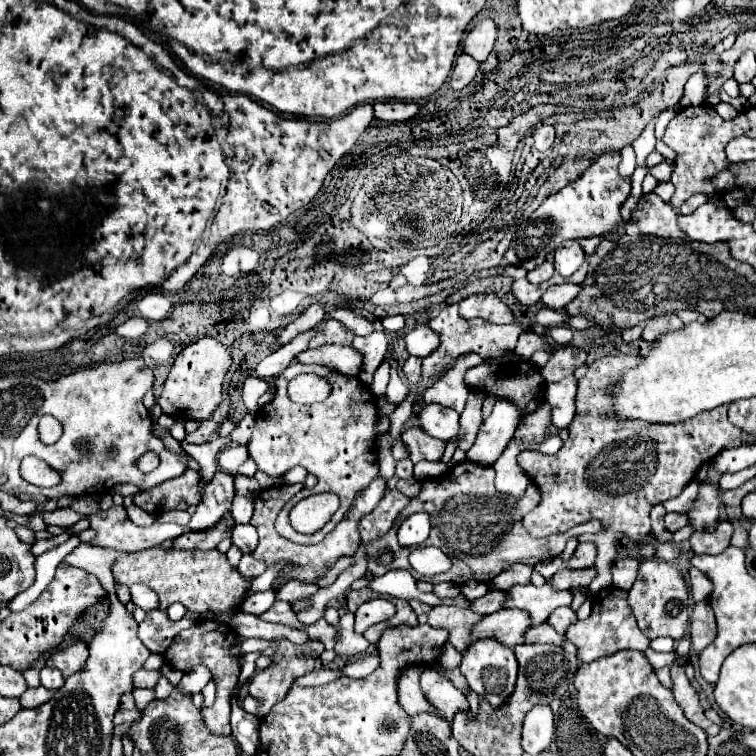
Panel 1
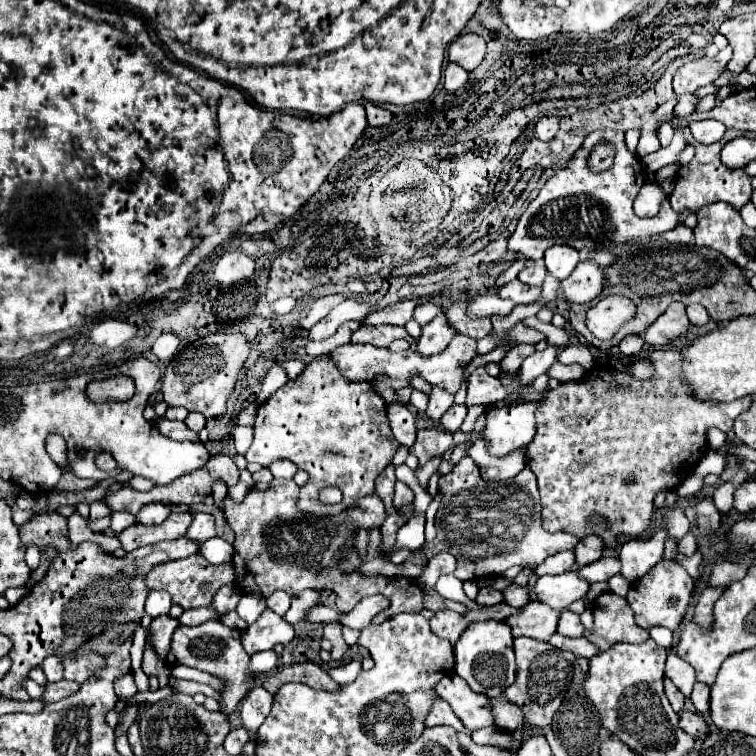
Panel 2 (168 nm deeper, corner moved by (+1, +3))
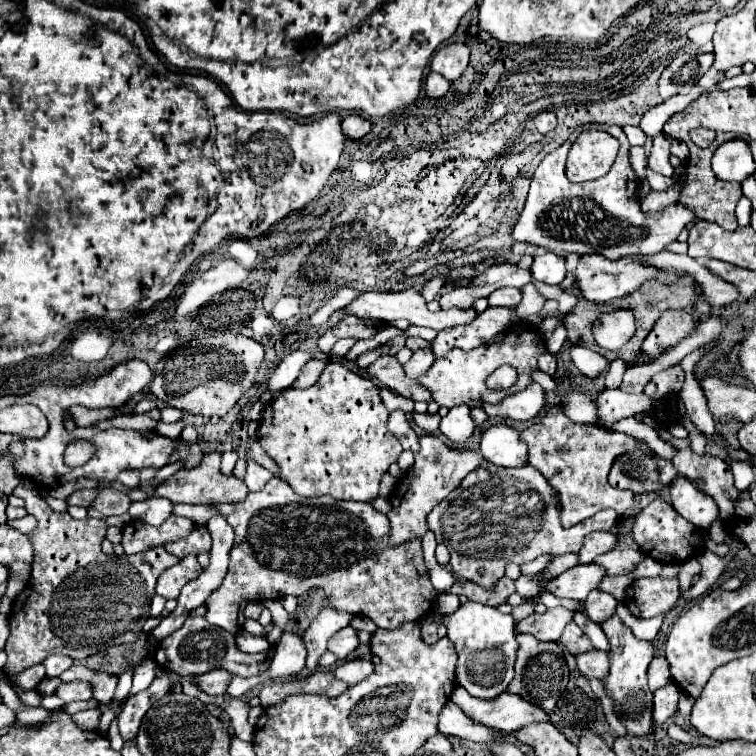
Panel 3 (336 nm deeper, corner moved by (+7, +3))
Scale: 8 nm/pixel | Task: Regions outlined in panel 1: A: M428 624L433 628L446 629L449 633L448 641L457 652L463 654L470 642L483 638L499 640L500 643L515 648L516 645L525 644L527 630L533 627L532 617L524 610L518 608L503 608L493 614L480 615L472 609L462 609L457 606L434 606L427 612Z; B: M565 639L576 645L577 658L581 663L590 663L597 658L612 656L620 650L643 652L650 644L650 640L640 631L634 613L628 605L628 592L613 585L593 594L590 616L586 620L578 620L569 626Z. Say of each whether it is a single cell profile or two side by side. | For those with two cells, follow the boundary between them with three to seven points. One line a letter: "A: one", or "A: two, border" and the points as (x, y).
A: two, border (484, 615), (471, 628), (470, 641)
B: one

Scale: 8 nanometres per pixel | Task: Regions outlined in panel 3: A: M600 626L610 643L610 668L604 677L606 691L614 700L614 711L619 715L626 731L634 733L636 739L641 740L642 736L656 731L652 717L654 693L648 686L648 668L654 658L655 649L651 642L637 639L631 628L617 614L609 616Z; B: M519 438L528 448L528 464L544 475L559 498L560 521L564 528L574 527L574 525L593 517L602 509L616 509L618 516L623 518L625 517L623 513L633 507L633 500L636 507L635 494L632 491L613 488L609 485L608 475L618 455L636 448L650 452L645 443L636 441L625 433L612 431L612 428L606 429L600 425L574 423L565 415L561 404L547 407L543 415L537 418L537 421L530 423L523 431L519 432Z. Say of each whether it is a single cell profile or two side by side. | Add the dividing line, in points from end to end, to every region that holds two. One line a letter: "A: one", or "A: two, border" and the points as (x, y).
A: one
B: one

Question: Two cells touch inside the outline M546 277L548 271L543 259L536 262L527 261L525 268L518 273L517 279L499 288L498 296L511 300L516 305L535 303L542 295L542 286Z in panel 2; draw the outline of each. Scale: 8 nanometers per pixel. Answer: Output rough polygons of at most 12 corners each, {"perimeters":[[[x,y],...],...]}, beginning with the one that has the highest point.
{"perimeters":[[[543,259],[527,261],[517,275],[522,283],[543,286],[548,271]],[[519,278],[502,285],[498,296],[516,305],[532,304],[542,286],[522,283]]]}

